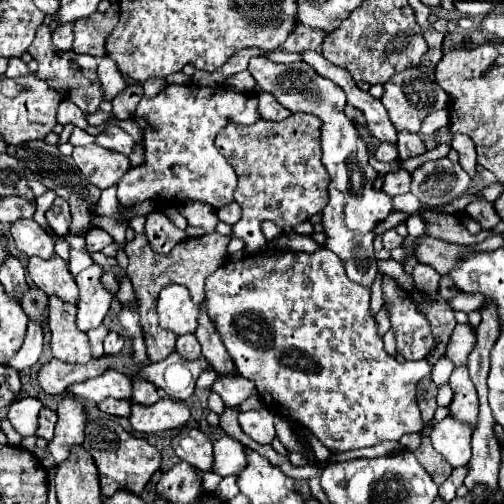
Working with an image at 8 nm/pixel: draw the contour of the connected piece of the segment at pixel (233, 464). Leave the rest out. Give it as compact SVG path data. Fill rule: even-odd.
M222 436L214 442L214 470L220 476L238 474L246 466L246 454L242 442Z

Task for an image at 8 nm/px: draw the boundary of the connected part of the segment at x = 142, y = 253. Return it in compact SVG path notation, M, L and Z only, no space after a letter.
M136 234L132 242L126 244L126 254L130 258L128 264L128 276L134 284L134 292L136 298L140 300L140 322L142 322L142 330L144 330L144 340L146 340L146 350L152 362L164 360L166 356L170 356L174 352L174 342L176 342L176 334L166 332L164 328L158 326L158 318L156 318L156 300L158 294L164 286L176 282L188 288L190 296L194 298L196 304L200 304L204 300L204 280L222 264L226 264L228 260L228 246L230 238L222 236L222 234L208 234L208 236L200 236L200 238L186 238L182 240L168 256L160 256L156 252L152 252L146 234Z

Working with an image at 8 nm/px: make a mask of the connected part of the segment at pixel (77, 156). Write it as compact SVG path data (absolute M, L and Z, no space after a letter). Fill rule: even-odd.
M88 144L82 148L74 148L72 158L80 172L100 190L118 184L118 180L130 168L130 162L120 152L110 152L102 146Z

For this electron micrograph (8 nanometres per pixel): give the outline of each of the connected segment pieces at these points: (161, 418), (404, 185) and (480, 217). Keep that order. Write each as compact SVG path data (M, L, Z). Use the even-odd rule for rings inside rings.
M162 398L152 406L138 406L132 404L132 416L130 424L136 432L162 432L162 430L174 430L188 422L190 410L172 398Z
M406 170L388 172L388 174L384 174L382 180L384 180L382 192L386 192L388 196L398 196L398 194L410 192L410 174Z
M472 200L466 206L466 212L468 212L468 216L472 220L476 220L482 226L482 230L490 230L490 228L494 228L500 222L496 212L494 212L492 202L486 202L486 200Z

